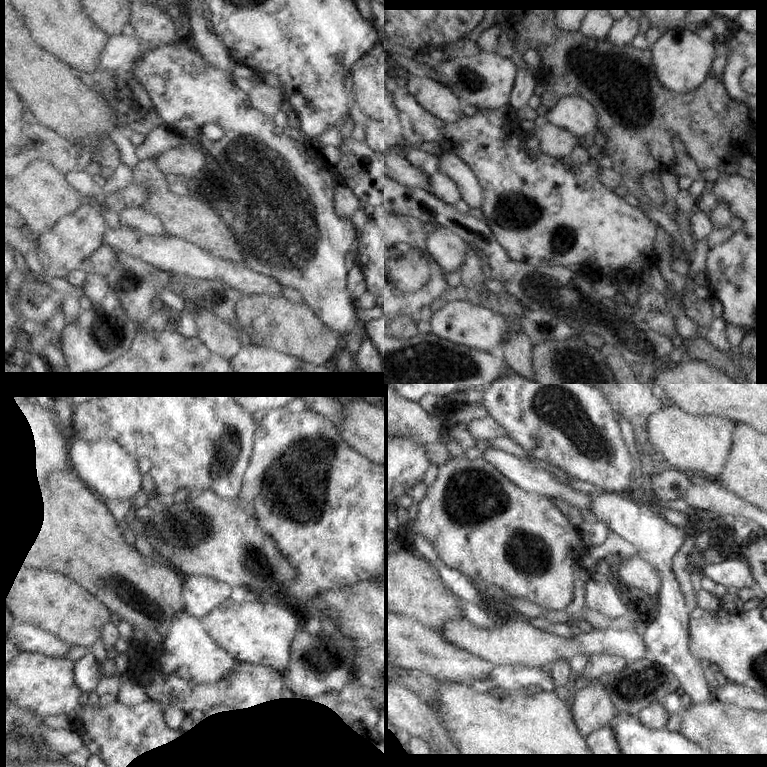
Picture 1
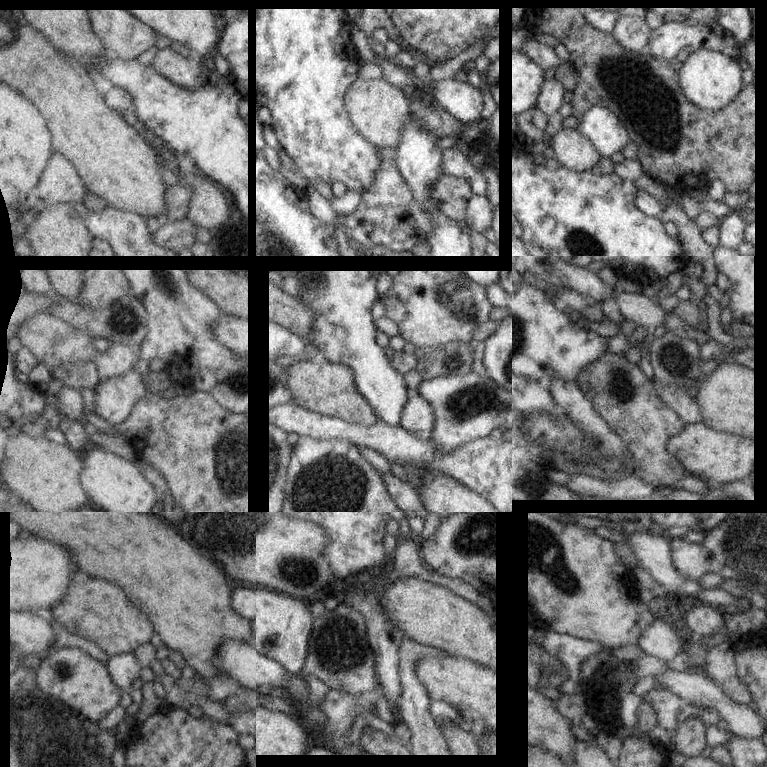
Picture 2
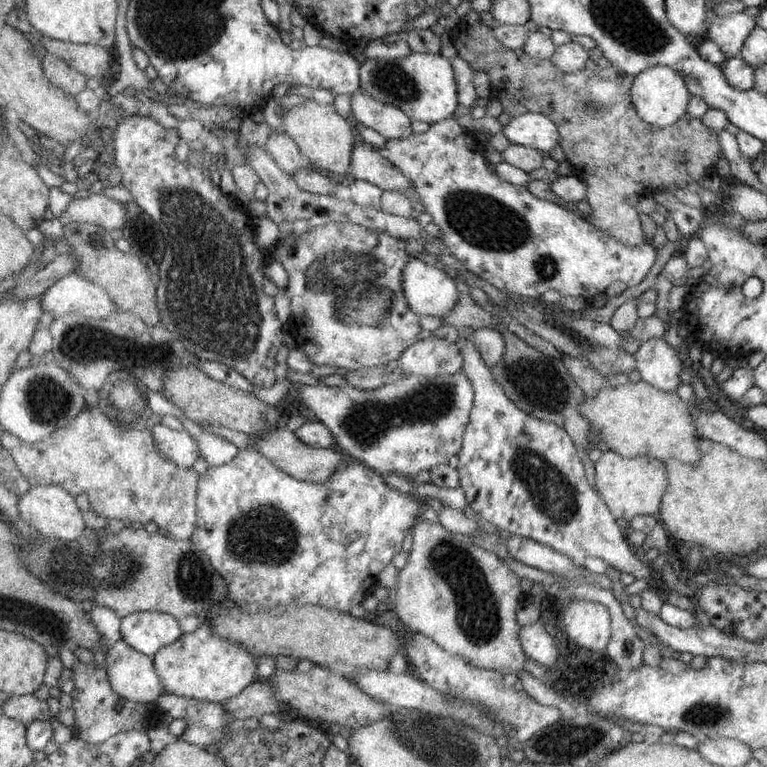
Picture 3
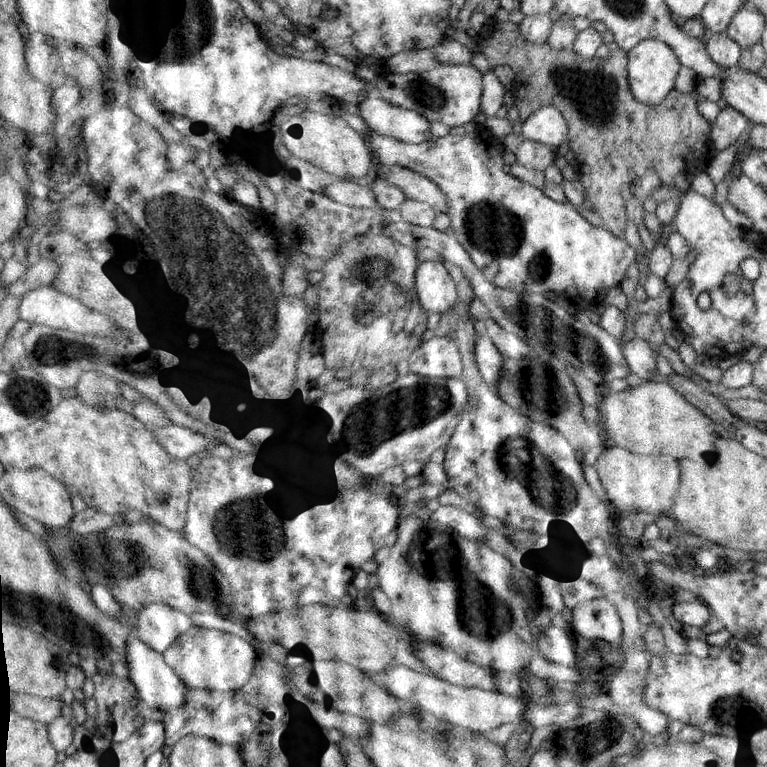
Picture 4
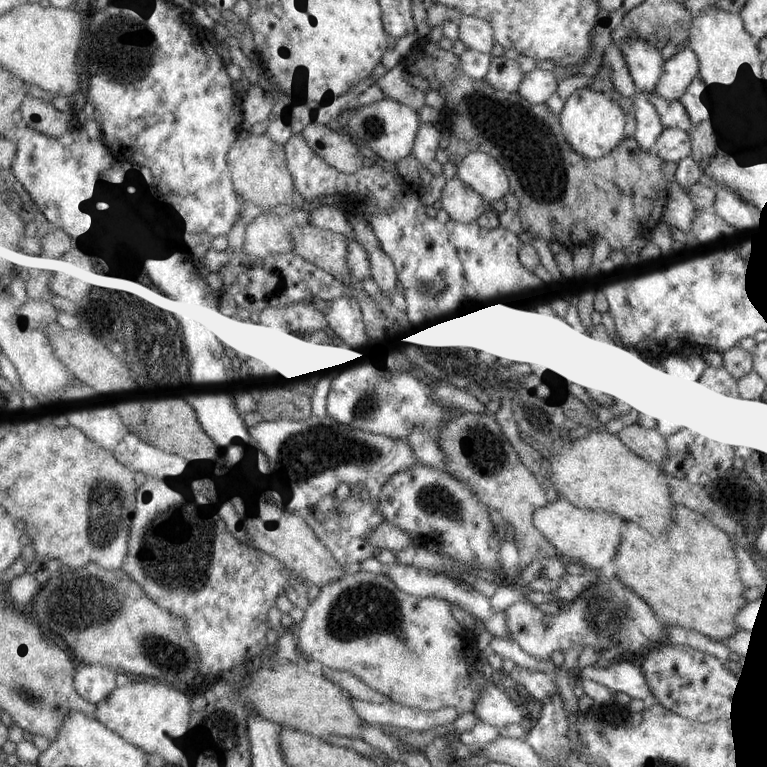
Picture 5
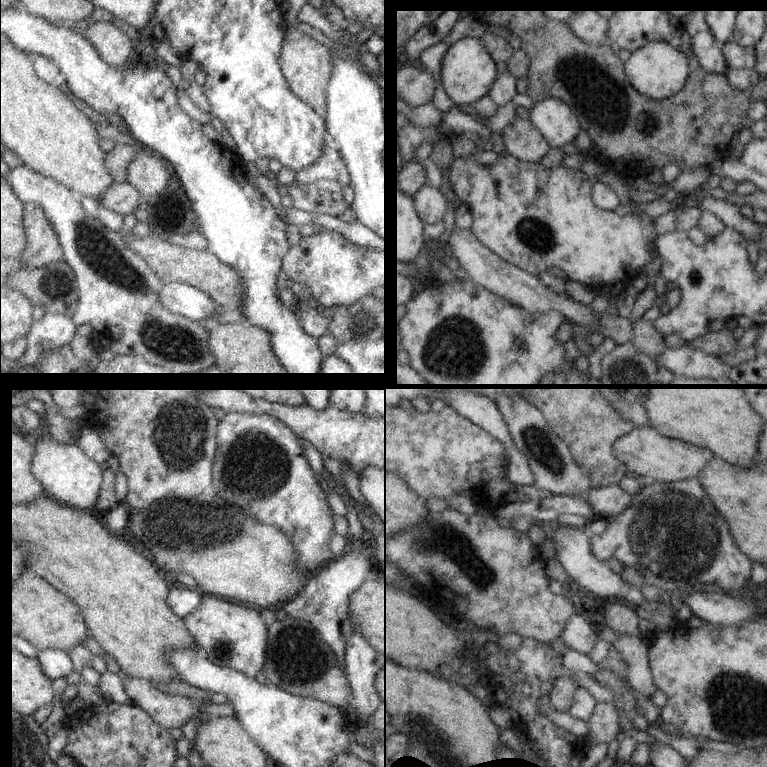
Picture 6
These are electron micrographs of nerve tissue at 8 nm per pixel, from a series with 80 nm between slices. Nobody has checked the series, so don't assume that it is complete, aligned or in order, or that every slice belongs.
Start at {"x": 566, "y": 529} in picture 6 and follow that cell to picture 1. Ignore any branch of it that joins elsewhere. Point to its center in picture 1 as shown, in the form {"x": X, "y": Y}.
{"x": 524, "y": 474}

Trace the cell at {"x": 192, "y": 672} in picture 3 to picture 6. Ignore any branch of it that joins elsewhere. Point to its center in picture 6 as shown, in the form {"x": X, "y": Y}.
{"x": 232, "y": 635}

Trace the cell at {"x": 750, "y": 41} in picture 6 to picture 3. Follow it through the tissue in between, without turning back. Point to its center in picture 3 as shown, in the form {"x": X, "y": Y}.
{"x": 729, "y": 30}

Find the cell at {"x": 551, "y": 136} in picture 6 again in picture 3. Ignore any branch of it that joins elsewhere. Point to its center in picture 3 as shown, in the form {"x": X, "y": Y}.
{"x": 536, "y": 131}

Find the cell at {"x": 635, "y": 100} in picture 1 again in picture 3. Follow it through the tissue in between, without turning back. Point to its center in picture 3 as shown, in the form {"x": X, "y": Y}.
{"x": 612, "y": 149}

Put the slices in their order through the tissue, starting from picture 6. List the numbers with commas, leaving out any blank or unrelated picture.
6, 2, 5, 1, 4, 3

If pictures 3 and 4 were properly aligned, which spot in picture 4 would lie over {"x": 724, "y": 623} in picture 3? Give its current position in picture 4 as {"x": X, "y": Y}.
{"x": 739, "y": 619}

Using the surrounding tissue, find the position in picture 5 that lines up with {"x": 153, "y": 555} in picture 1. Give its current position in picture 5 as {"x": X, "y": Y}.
{"x": 31, "y": 635}

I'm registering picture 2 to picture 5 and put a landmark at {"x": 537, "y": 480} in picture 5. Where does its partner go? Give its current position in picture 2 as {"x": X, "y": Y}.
{"x": 664, "y": 407}

